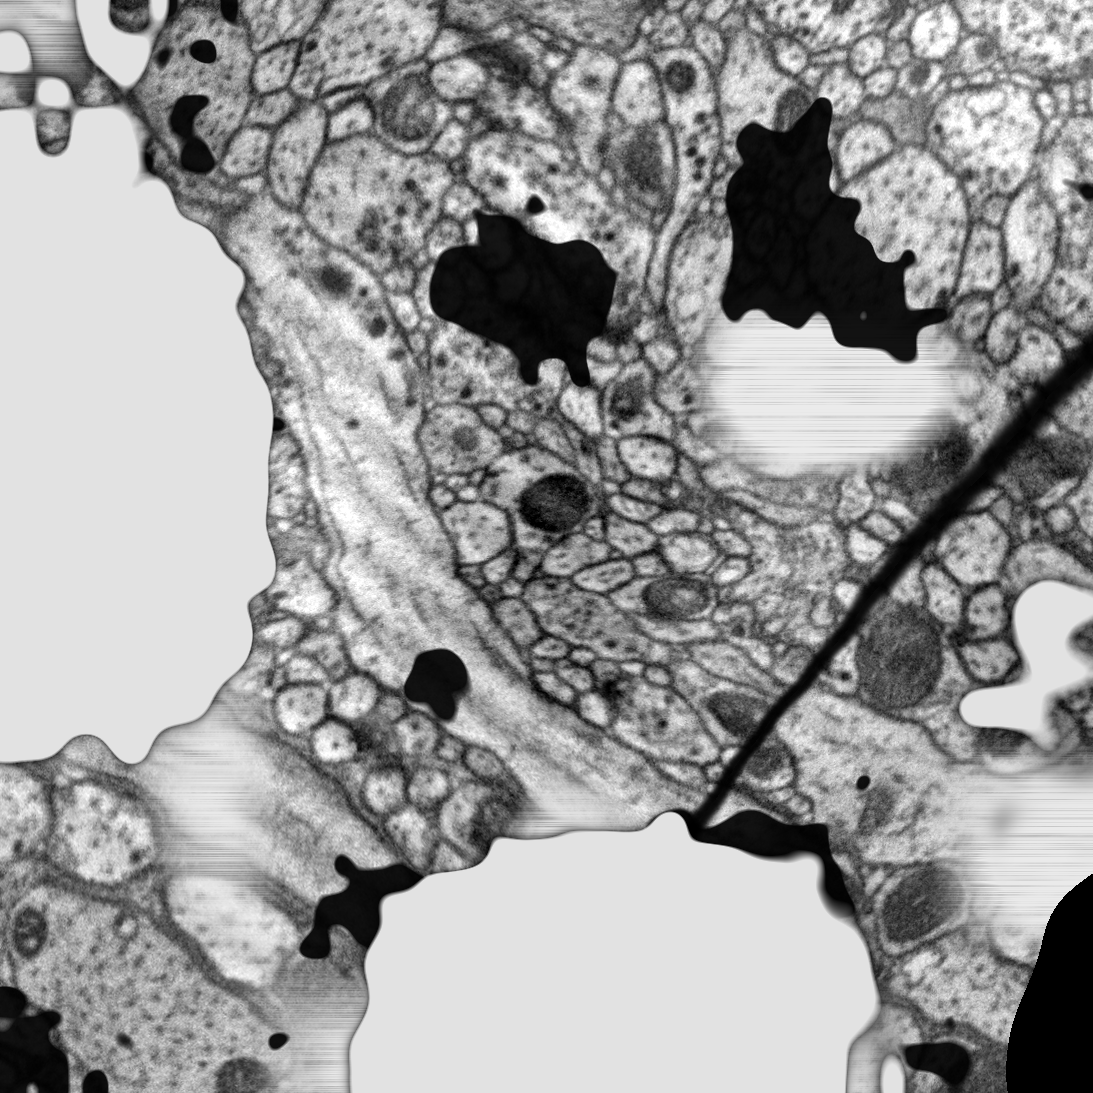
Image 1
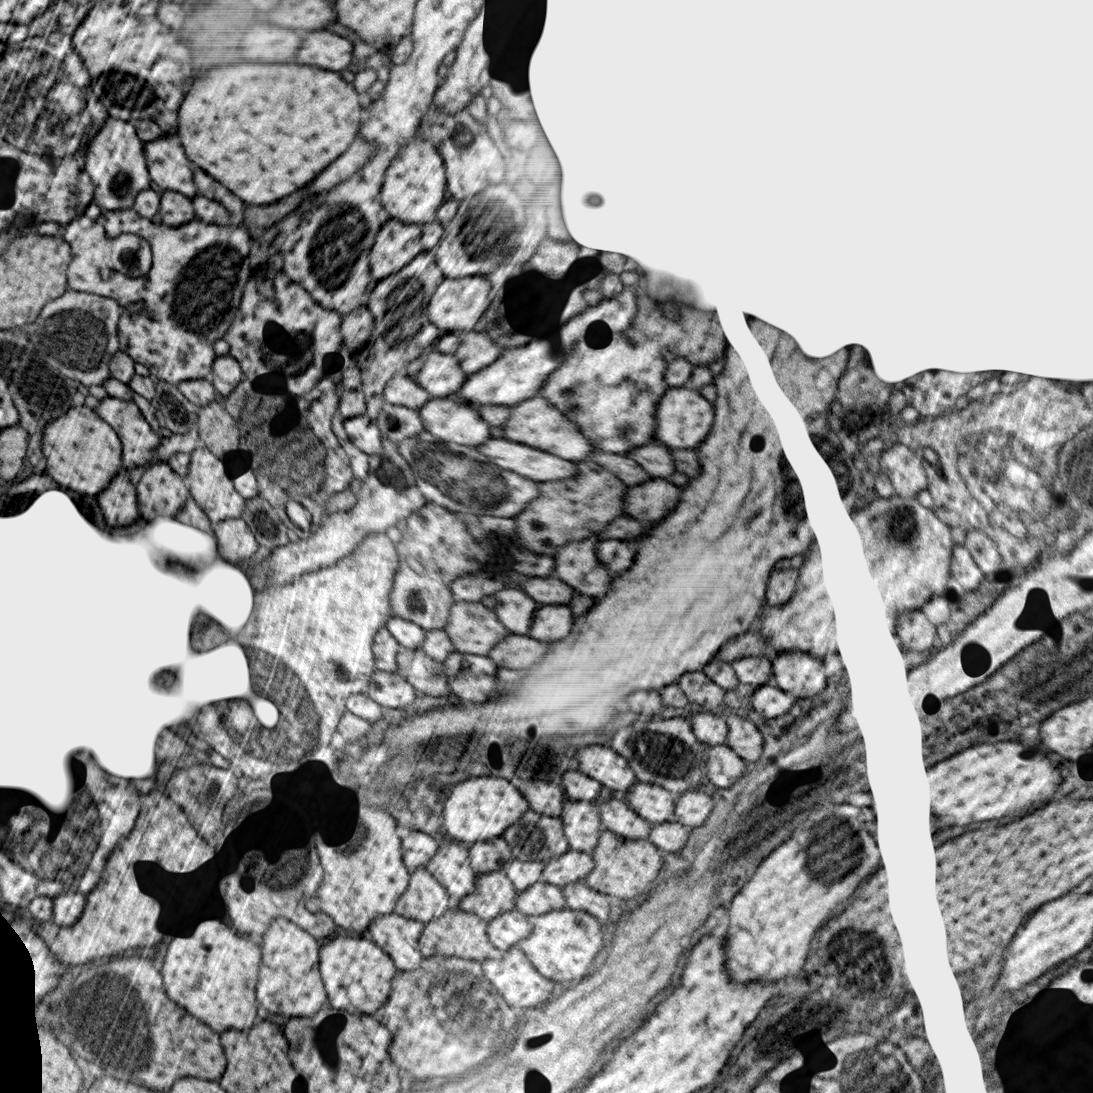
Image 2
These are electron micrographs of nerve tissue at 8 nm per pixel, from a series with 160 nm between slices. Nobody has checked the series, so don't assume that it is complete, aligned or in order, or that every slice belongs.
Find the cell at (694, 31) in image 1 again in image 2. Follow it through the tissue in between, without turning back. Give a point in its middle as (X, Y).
(334, 254)

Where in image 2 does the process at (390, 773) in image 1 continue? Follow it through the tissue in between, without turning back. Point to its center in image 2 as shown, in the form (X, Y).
(745, 740)

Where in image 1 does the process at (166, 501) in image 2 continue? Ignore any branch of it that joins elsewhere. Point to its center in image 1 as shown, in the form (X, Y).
(944, 602)

